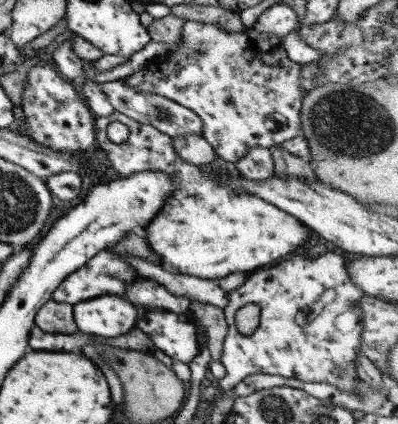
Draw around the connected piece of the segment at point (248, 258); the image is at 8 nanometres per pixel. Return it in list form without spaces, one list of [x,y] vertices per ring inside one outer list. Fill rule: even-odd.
[[[113,111],[109,116],[95,116],[93,126],[95,147],[105,152],[115,176],[119,176],[119,179],[125,179],[132,176],[133,173],[143,171],[163,172],[164,176],[170,179],[174,185],[174,190],[166,198],[163,207],[140,232],[141,234],[145,232],[146,246],[161,260],[161,264],[167,264],[169,268],[175,268],[177,272],[183,272],[187,276],[204,279],[223,278],[223,276],[234,272],[251,273],[263,267],[277,265],[287,256],[302,250],[302,245],[304,248],[306,243],[309,243],[309,229],[298,223],[293,216],[275,208],[257,196],[250,196],[241,190],[232,190],[224,184],[218,184],[201,167],[181,159],[177,155],[177,151],[173,149],[171,137],[159,132],[151,125],[139,124],[124,114]],[[110,122],[121,122],[127,126],[129,135],[124,142],[114,144],[107,139],[105,128]]]

